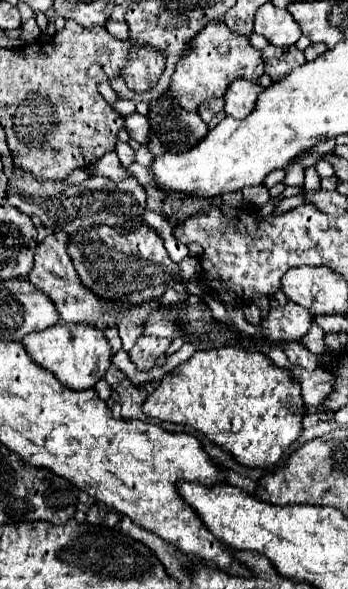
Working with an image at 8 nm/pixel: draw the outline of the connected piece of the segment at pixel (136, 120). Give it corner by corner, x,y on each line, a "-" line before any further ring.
133,113
129,117
123,117
125,119
125,131
129,133
131,139
139,141
141,145
145,145
147,137
149,137
149,129
145,129
145,117
139,115
139,113

